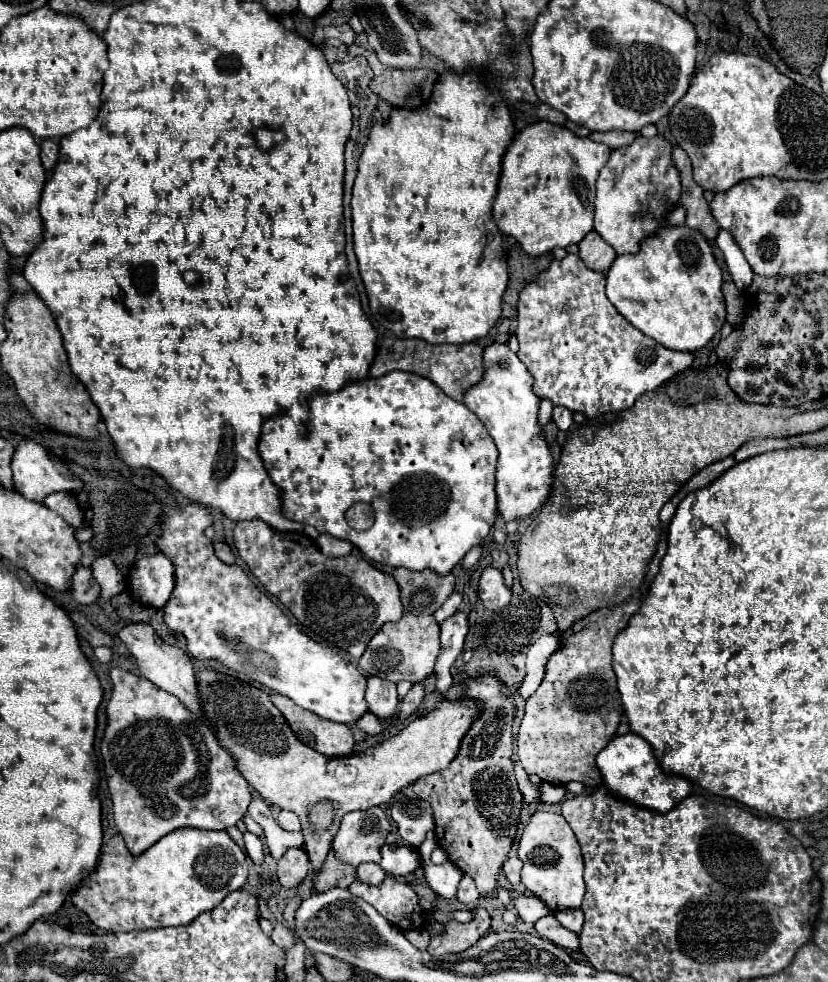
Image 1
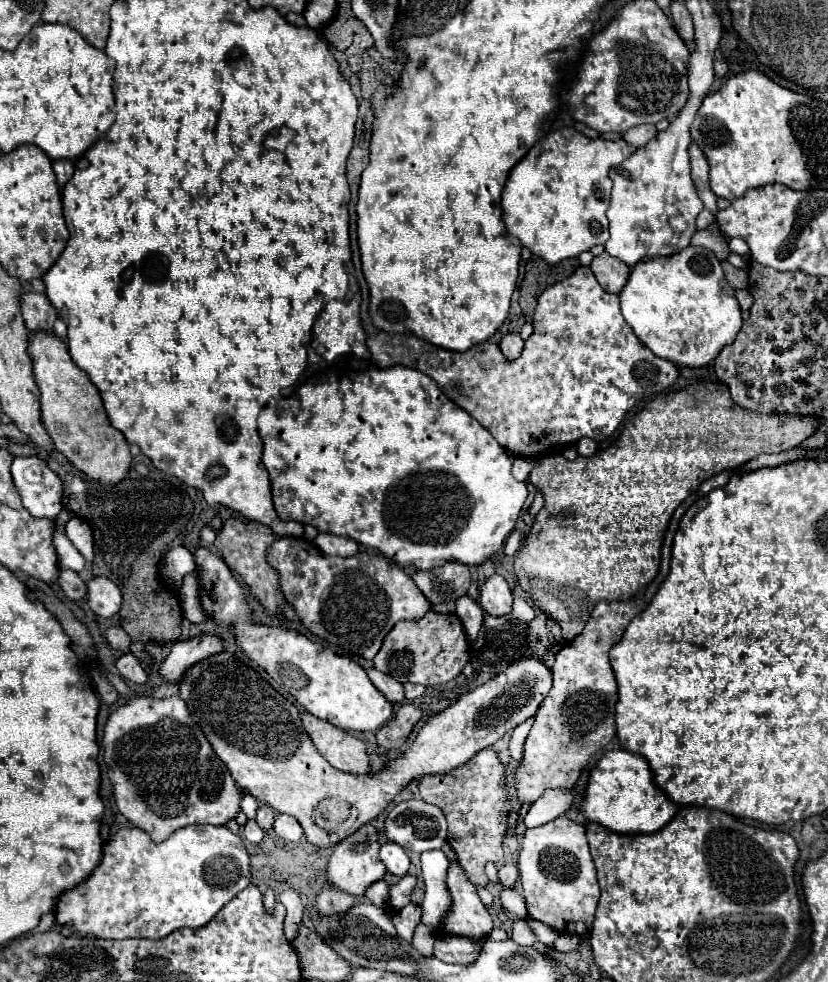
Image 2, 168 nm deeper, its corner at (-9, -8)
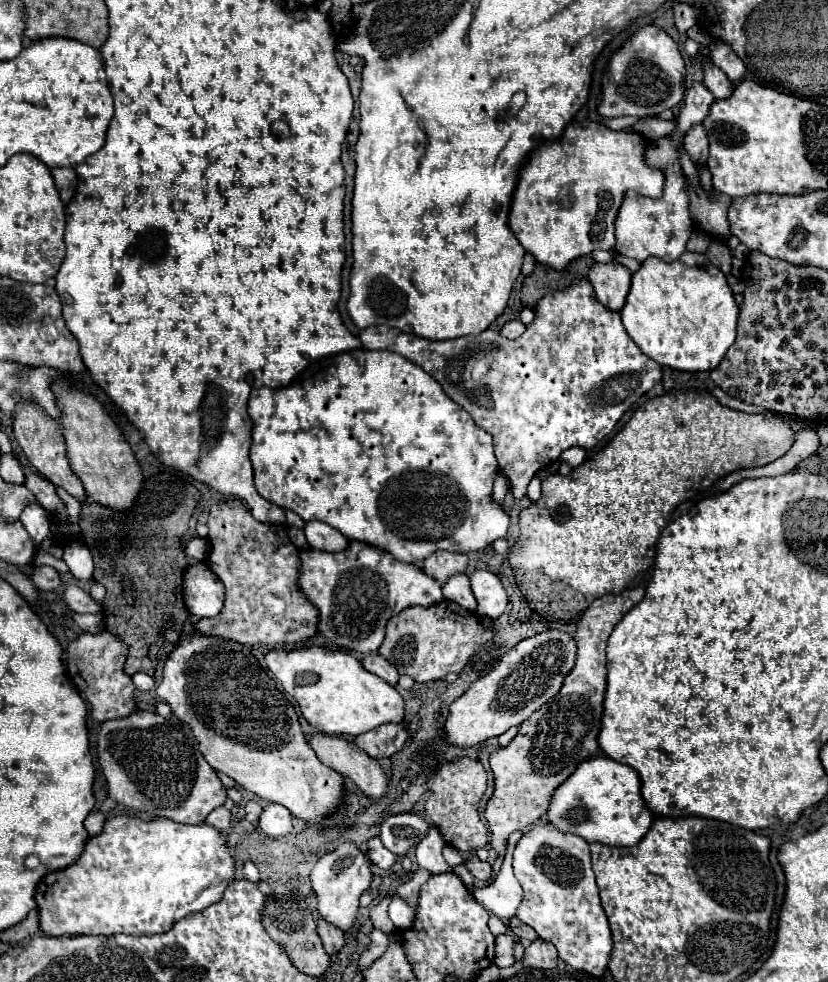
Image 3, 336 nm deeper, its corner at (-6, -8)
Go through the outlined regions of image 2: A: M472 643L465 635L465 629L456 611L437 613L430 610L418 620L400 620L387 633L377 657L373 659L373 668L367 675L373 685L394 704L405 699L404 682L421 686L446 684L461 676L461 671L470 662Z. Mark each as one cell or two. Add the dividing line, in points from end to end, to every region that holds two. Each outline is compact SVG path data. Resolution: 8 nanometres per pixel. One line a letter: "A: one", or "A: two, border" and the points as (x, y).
A: two, border (373, 667), (388, 673), (402, 683)

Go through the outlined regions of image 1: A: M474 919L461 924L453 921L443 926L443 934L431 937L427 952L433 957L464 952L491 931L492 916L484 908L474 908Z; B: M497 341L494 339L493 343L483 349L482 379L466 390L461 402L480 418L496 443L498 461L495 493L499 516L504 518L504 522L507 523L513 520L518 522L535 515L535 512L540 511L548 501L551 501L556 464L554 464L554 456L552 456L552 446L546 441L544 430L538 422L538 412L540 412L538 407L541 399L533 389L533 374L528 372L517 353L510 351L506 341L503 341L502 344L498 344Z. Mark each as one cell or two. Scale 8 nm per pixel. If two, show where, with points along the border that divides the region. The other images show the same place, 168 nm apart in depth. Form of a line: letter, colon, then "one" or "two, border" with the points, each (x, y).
A: one
B: one

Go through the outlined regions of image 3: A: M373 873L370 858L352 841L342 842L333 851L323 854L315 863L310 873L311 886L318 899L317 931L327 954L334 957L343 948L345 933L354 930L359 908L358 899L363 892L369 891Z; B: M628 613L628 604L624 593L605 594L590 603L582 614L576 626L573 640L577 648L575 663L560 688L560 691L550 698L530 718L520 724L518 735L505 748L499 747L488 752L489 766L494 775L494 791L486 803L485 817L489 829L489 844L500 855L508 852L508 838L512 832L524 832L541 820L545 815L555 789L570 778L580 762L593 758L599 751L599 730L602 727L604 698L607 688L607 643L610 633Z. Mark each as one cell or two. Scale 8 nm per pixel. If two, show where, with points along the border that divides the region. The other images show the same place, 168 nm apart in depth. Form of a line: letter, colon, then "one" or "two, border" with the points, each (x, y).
A: two, border (318, 916), (335, 924), (344, 933)
B: one

